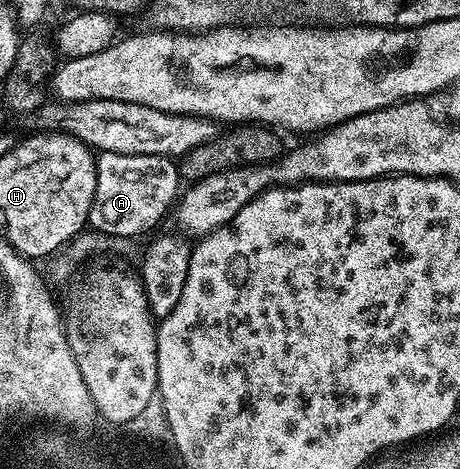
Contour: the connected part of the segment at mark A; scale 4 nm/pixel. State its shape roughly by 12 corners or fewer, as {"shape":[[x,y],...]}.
{"shape":[[101,152],[88,227],[152,233],[178,199],[168,156]]}

